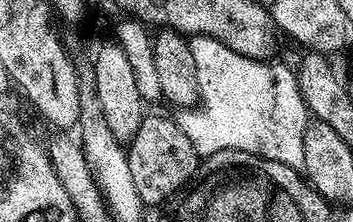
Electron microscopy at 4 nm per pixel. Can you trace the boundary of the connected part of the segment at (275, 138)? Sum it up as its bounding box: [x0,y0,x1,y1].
[175,35,310,169]

